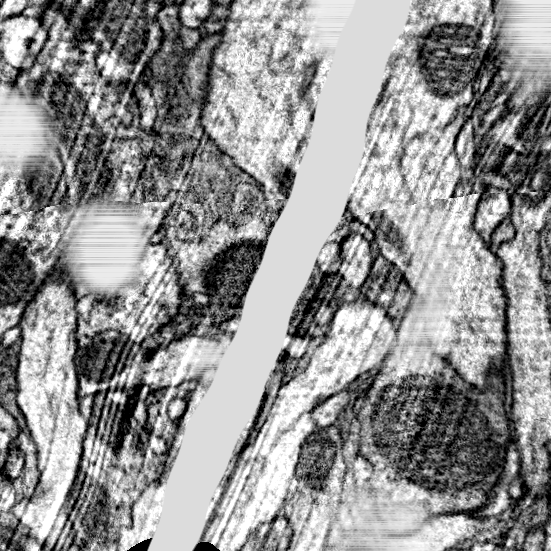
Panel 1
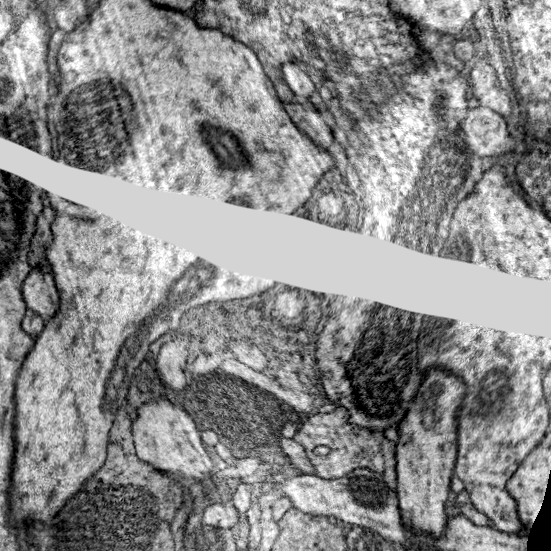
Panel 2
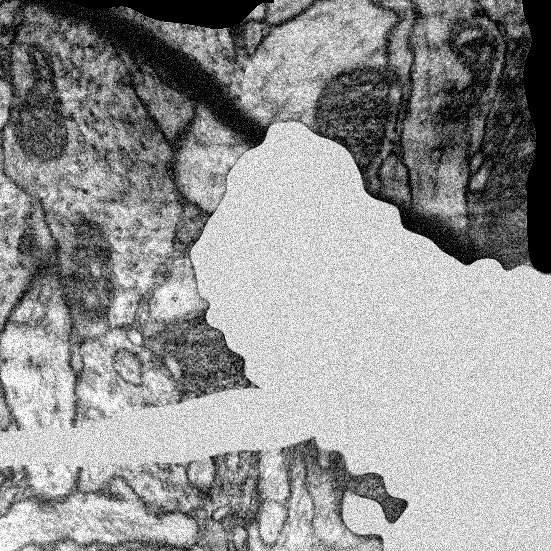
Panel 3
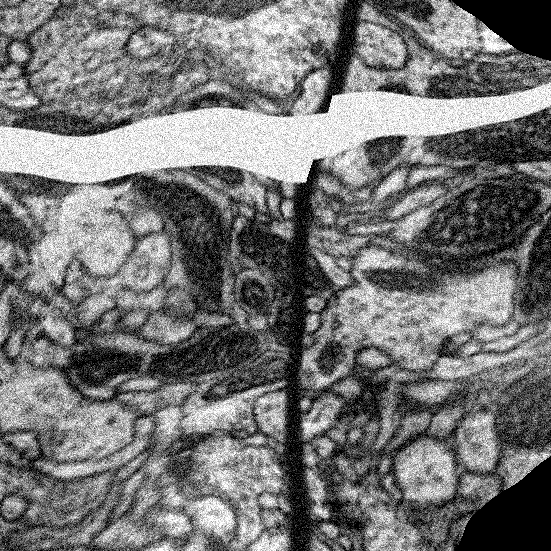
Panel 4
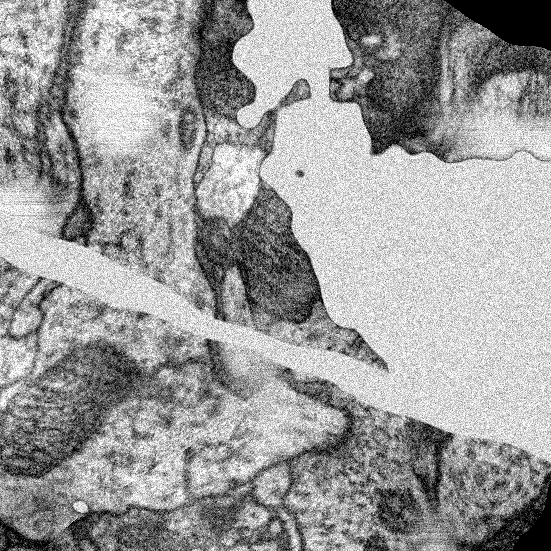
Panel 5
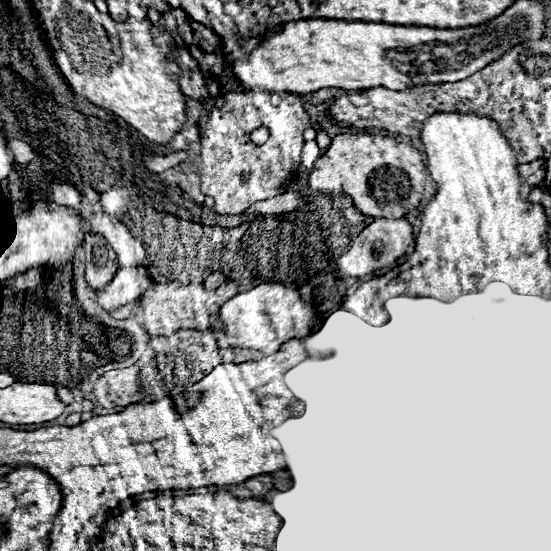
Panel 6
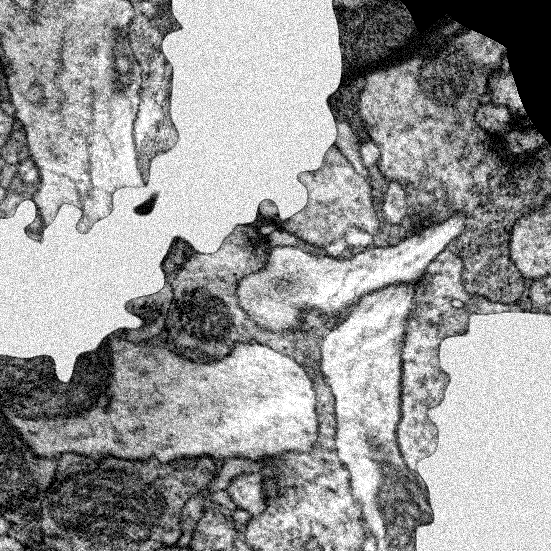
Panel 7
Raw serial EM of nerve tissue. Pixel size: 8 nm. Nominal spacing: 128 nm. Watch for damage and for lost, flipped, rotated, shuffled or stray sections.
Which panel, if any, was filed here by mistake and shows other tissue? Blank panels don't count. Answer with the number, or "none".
4

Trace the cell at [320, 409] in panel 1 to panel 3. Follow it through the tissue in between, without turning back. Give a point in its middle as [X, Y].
[270, 518]

